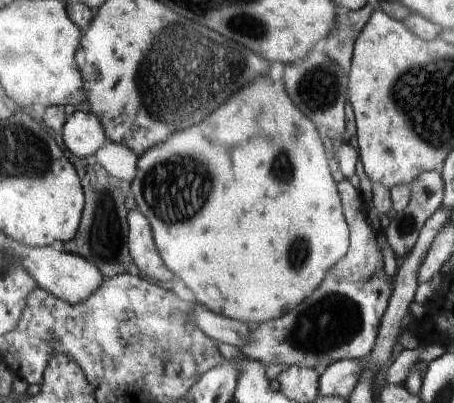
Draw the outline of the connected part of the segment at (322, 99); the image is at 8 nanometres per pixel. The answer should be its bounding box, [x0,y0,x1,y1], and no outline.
[285,48,348,142]

